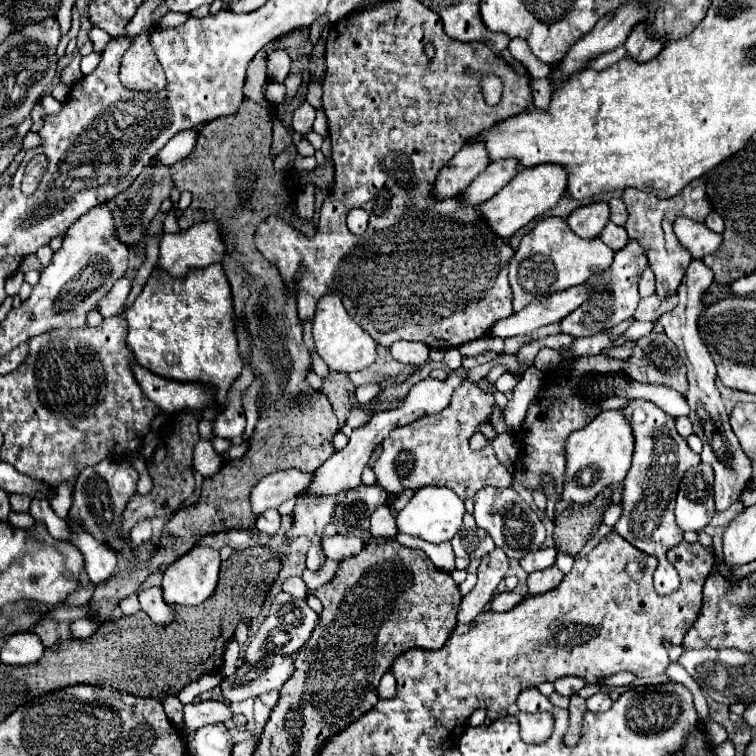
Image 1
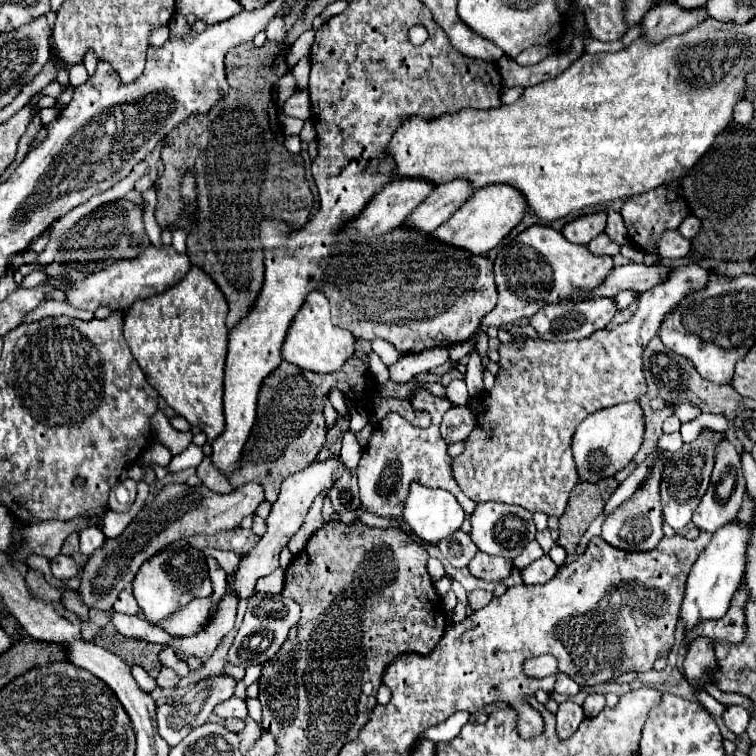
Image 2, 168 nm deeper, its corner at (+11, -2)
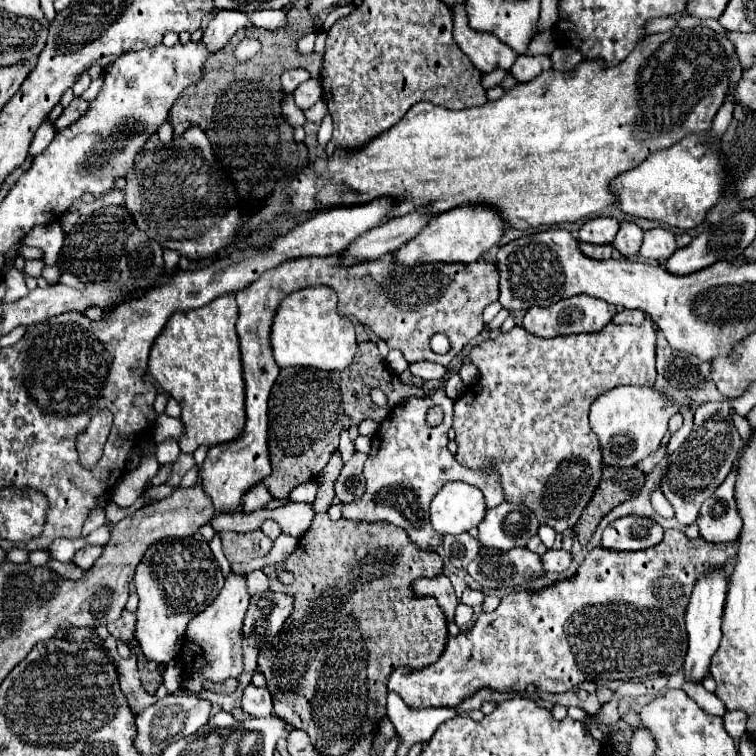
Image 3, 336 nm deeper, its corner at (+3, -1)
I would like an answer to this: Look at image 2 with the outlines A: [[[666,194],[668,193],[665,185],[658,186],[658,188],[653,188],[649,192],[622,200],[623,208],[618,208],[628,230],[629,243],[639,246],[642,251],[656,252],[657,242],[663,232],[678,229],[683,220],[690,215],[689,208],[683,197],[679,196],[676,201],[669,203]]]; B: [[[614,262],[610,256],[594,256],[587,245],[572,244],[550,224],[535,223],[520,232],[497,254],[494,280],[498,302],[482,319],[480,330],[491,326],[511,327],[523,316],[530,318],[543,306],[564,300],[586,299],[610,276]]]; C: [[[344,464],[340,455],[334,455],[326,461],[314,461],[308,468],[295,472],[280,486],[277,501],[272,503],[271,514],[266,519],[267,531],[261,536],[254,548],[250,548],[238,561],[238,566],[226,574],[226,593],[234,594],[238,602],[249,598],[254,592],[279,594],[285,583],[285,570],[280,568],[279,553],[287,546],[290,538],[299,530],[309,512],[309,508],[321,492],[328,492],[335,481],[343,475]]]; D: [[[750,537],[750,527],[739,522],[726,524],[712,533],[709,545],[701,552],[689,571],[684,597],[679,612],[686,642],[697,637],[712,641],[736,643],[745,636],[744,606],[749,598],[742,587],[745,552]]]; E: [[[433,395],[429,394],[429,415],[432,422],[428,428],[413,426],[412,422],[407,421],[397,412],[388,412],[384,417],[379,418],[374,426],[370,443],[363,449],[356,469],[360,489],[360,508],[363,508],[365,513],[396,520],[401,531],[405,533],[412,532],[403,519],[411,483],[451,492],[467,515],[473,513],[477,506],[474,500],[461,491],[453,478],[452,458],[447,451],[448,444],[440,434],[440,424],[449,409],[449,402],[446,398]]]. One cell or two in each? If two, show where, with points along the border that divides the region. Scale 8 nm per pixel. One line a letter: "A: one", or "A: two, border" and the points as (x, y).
A: one
B: one
C: two, border (278, 567), (270, 573), (259, 577), (255, 581), (254, 591)
D: two, border (740, 585), (734, 592), (726, 612), (720, 618), (707, 619), (685, 633)
E: one

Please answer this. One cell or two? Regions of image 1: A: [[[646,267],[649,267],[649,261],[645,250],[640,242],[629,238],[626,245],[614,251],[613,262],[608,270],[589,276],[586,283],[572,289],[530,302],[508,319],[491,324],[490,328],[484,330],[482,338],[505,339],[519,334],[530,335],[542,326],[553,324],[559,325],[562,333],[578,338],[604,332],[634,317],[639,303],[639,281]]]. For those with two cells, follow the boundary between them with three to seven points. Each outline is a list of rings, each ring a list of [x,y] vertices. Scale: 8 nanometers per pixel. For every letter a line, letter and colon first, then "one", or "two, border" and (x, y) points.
A: two, border (586, 283), (588, 289), (585, 300), (570, 311), (560, 321), (559, 325)

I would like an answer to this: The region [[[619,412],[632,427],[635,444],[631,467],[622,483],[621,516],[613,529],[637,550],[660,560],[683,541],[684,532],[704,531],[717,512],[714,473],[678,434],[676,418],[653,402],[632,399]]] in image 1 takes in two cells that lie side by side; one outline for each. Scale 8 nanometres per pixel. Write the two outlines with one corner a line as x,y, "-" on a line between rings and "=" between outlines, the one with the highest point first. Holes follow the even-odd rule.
632,399
619,412
632,427
635,444
631,467
622,483
621,516
613,529
637,550
660,560
666,558
668,550
683,541
684,532
675,520
677,491
684,473
699,466
701,457
678,434
676,418
653,402
=
700,463
688,469
681,478
677,498
675,501
675,520
679,528
683,532
702,532
708,526
710,519
715,512
715,496
714,496
714,473
709,465

